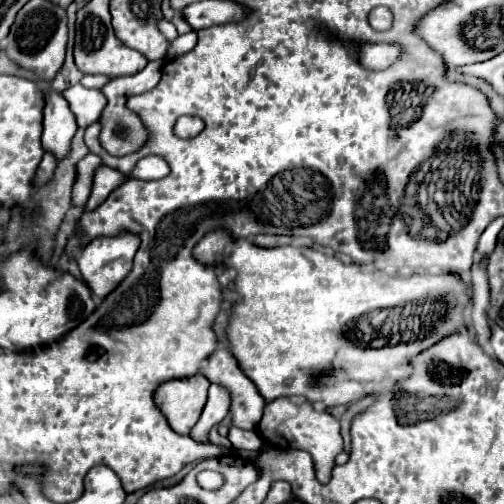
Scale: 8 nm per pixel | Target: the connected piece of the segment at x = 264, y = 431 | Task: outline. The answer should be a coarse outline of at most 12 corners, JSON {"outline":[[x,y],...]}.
{"outline":[[286,397],[266,403],[256,427],[276,449],[302,449],[328,483],[342,451],[326,409]]}

